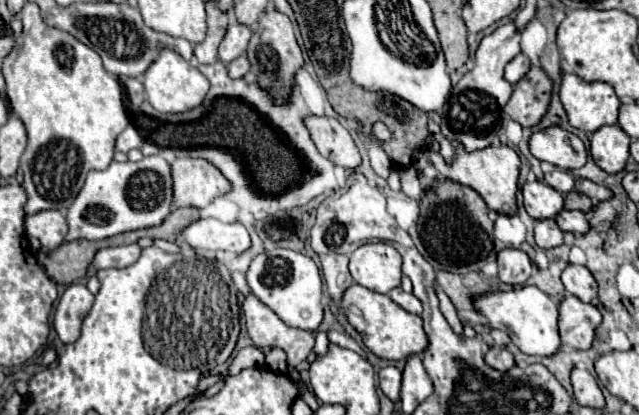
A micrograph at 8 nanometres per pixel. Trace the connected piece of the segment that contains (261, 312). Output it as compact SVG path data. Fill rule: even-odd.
M254 295L246 297L242 311L246 317L248 335L256 347L284 349L288 355L290 367L296 367L310 355L310 351L314 347L314 337L304 329L288 327L274 311L270 311L266 305L258 303L258 299Z

